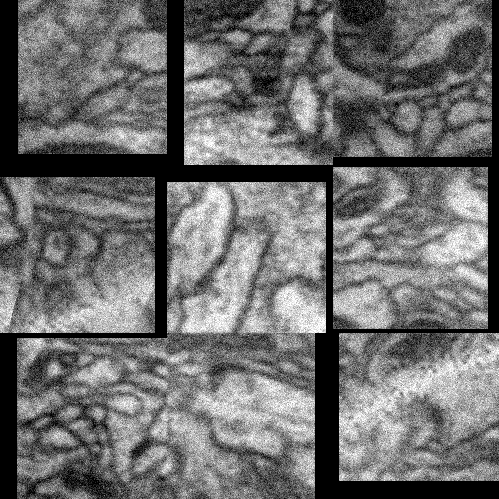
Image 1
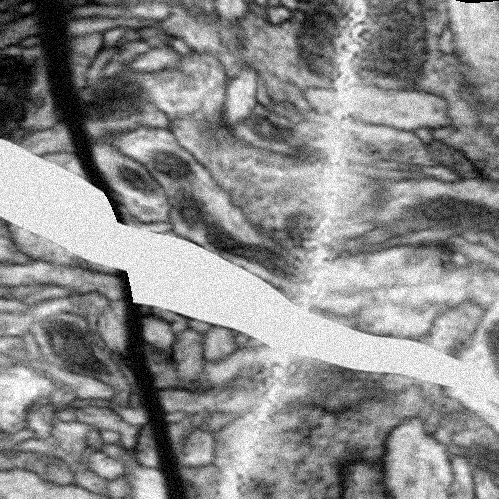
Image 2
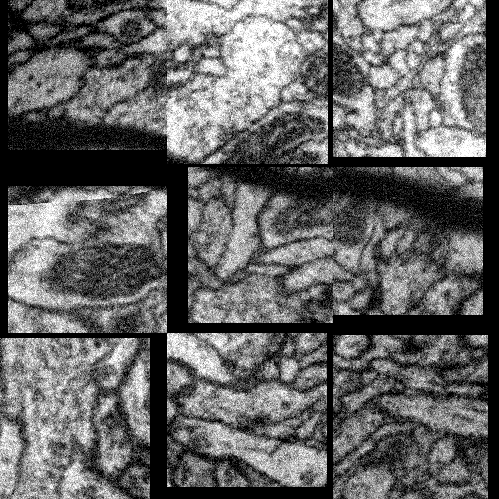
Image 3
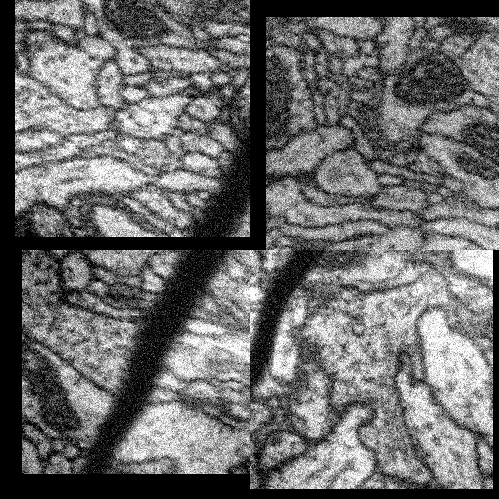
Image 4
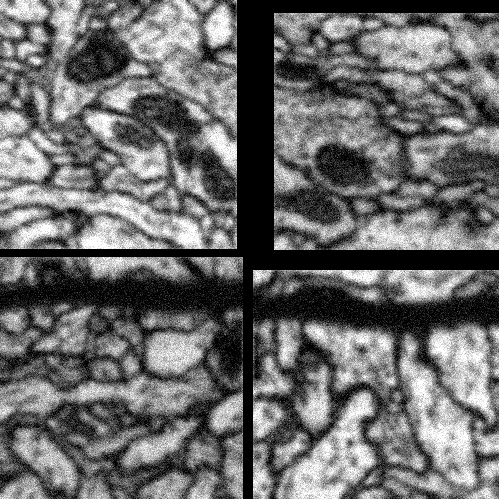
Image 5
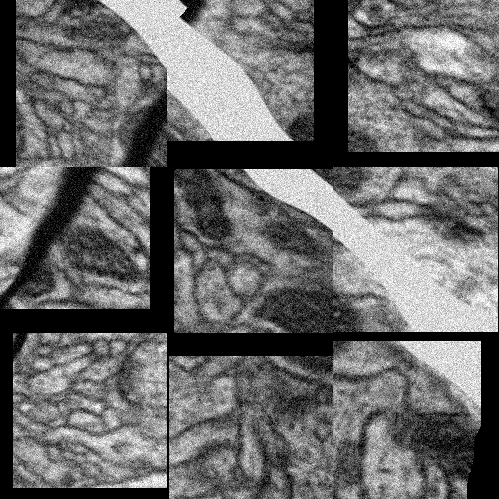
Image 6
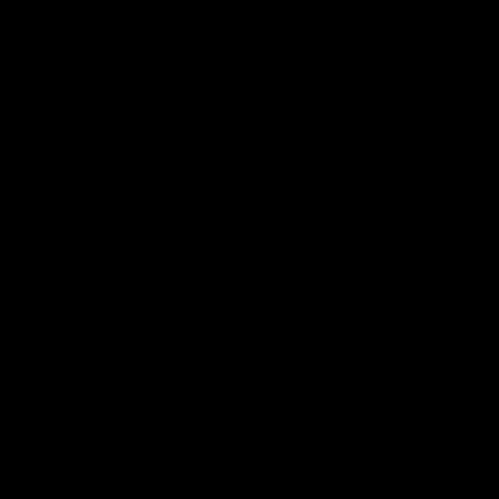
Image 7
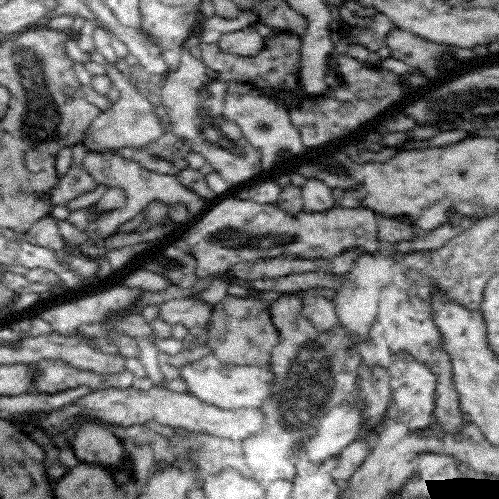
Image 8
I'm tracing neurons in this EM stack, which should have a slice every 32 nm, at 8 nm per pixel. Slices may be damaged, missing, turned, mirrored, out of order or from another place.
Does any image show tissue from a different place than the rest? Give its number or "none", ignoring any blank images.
none

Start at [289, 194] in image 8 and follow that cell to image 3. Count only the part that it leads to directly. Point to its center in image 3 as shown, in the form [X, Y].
[209, 240]

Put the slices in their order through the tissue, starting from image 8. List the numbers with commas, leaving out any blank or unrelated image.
8, 1, 2, 5, 4, 6, 3

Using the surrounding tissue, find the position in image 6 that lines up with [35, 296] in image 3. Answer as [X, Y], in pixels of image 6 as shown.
[361, 365]

